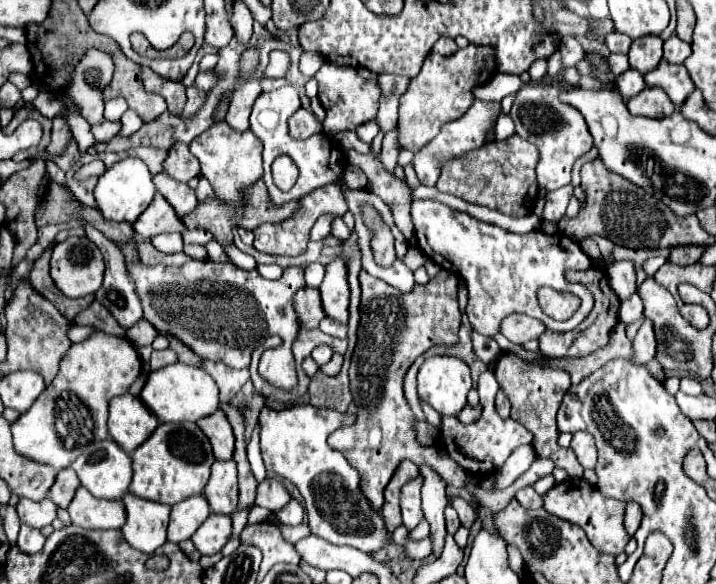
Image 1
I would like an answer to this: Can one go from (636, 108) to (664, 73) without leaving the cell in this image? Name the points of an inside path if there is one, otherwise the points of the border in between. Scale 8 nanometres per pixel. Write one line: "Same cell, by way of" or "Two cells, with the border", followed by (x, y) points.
Two cells, with the border (646, 86), (663, 89), (664, 93), (667, 94), (667, 96), (671, 99), (671, 102), (673, 102), (673, 104), (676, 106), (676, 109)

